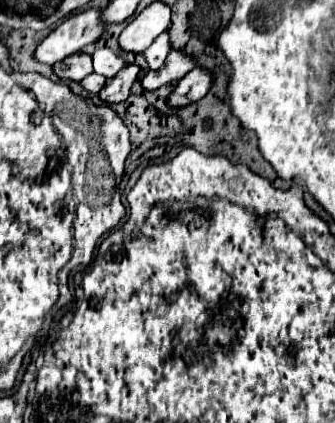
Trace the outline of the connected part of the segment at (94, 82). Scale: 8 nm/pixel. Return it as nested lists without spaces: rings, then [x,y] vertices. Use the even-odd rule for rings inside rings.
[[[95,74],[87,76],[87,78],[81,82],[81,86],[83,86],[87,92],[91,92],[91,94],[97,94],[99,88],[103,88],[103,84],[105,84],[105,78],[103,78],[103,76],[95,76]]]

